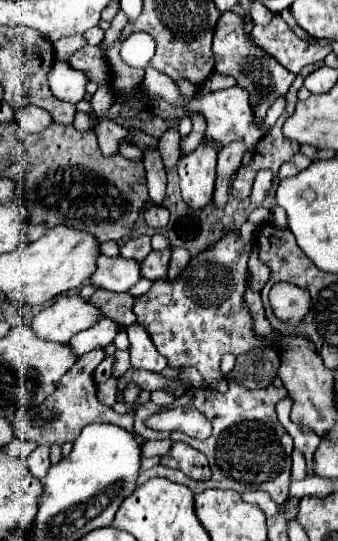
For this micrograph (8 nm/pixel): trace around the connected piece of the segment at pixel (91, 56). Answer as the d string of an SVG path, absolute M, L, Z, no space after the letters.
M85 45L85 47L77 49L67 61L73 69L83 71L89 81L107 85L107 65L103 61L103 55L101 55L99 47Z

